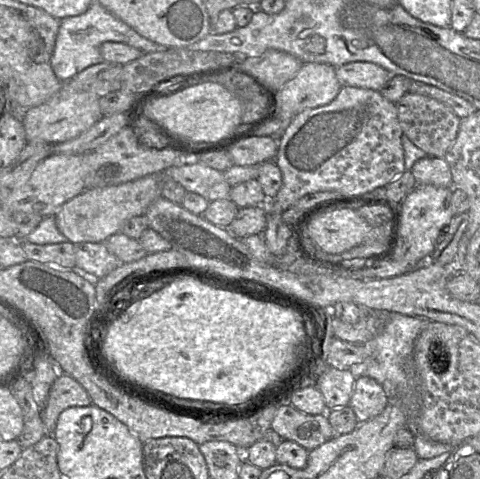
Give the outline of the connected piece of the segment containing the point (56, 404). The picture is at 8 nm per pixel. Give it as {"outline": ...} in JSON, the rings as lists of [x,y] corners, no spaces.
{"outline":[[[61,373],[49,391],[41,410],[41,419],[47,435],[53,435],[60,413],[69,407],[85,407],[92,404],[87,391],[71,376]]]}

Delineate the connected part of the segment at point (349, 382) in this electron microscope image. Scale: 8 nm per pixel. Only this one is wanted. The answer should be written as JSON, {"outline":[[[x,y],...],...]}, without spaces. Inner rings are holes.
{"outline":[[[329,367],[319,378],[316,387],[322,393],[325,405],[333,410],[349,406],[356,378],[349,370]]]}

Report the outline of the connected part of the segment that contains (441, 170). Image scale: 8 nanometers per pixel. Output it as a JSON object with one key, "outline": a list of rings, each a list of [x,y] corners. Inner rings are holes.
{"outline":[[[427,155],[415,162],[412,173],[418,185],[434,185],[453,188],[450,166],[443,157]]]}

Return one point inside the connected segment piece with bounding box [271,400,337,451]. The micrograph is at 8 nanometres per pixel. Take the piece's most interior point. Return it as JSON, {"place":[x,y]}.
{"place":[310,431]}

